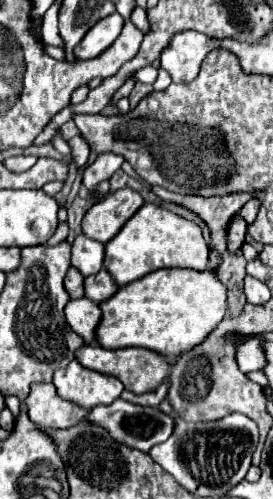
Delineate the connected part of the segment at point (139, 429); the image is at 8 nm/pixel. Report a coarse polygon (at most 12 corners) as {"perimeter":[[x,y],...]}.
{"perimeter":[[122,398],[92,408],[114,440],[148,452],[174,432],[172,416]]}

